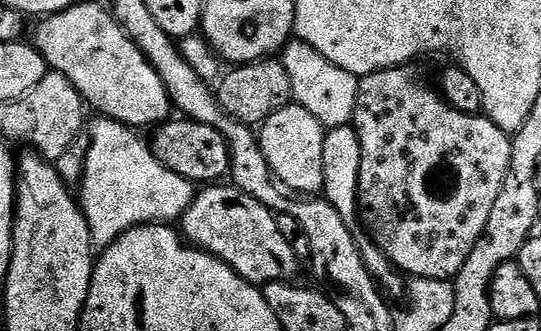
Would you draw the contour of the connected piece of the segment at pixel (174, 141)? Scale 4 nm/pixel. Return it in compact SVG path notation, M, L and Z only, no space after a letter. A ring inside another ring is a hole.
M186 118L168 119L150 133L151 153L173 174L181 174L196 186L211 186L231 170L231 147L217 129Z

